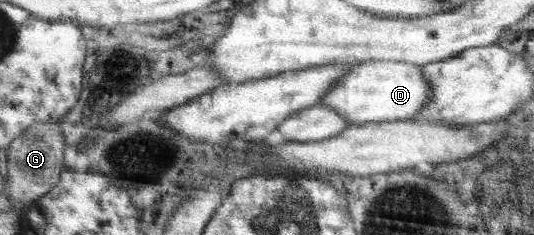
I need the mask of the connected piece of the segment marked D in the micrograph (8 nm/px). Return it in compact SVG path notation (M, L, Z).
M370 60L353 67L320 104L335 108L350 124L395 121L412 118L428 106L432 85L424 76L423 65L401 61Z

